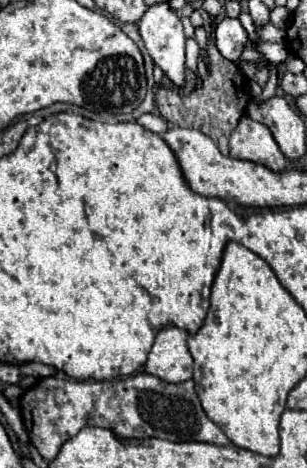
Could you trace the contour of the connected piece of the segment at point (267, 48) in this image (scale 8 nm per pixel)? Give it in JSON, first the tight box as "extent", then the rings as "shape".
{"extent":[258,41,290,64],"shape":[[[262,41],[258,45],[258,50],[273,64],[283,63],[288,58],[290,52],[284,44],[270,43]]]}

